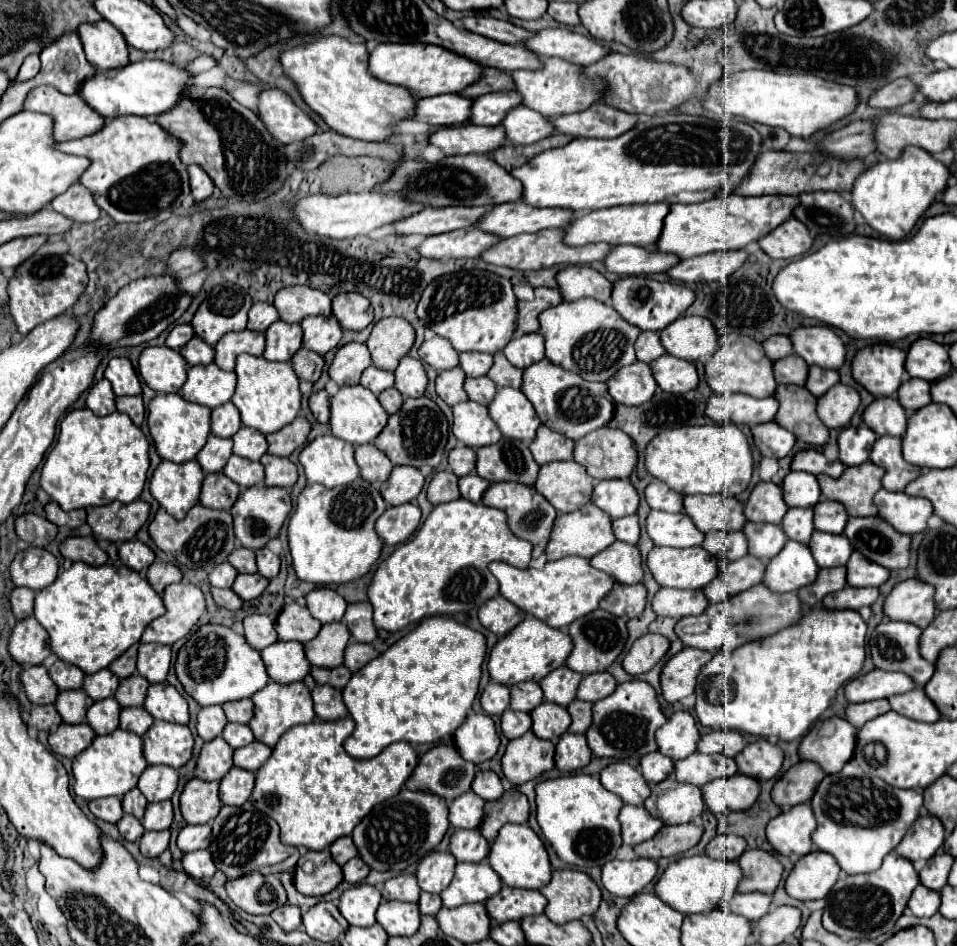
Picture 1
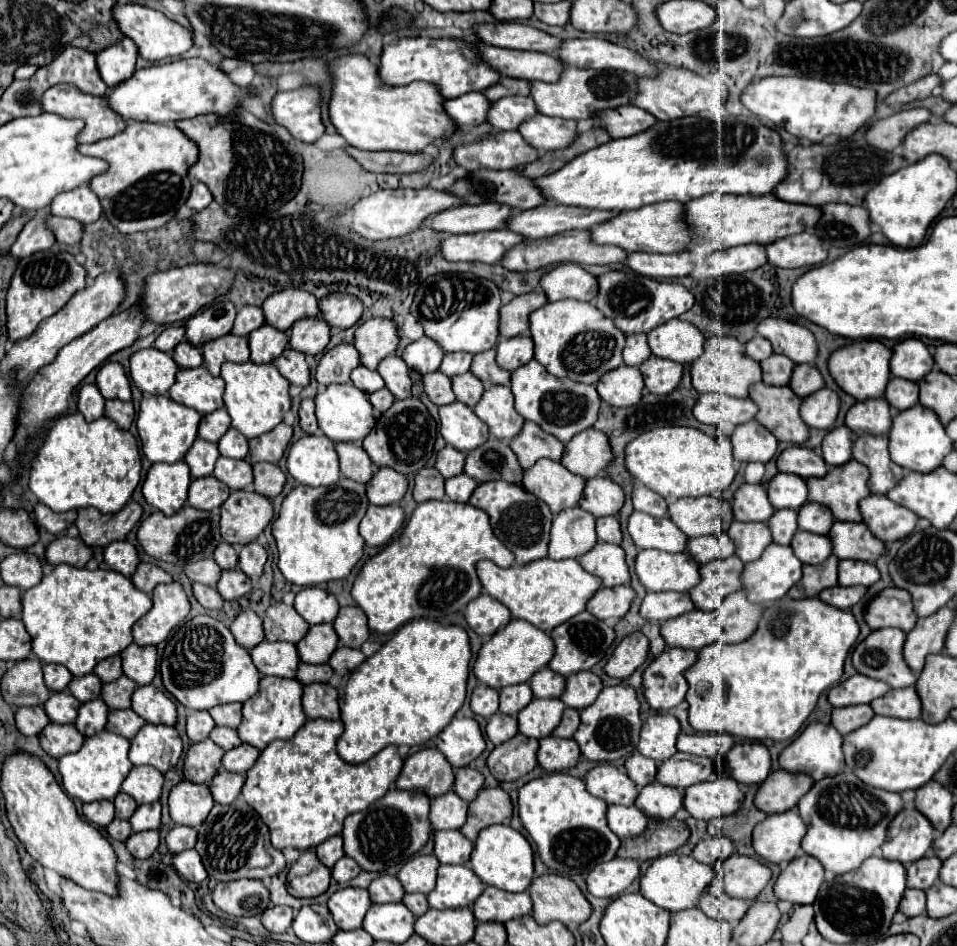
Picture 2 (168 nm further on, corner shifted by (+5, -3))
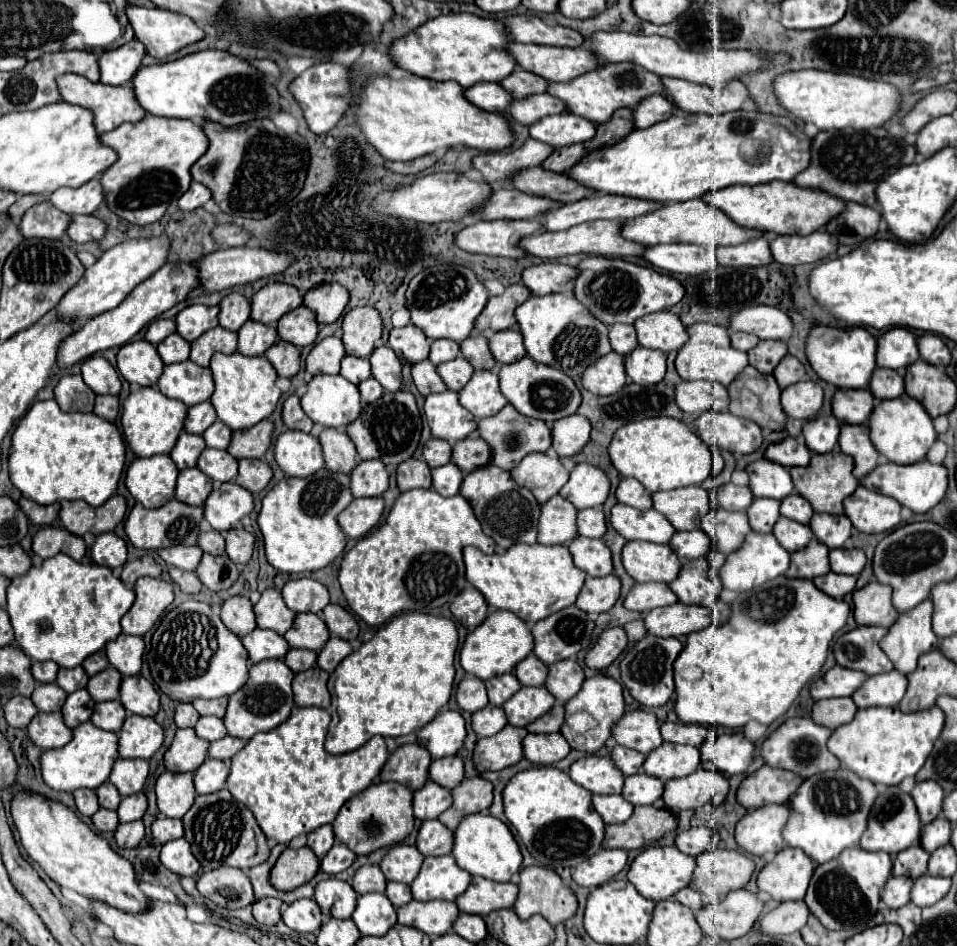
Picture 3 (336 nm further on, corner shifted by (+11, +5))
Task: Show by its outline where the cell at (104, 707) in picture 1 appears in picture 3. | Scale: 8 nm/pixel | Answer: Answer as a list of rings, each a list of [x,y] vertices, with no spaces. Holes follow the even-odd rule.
[[[79,689],[79,691],[71,693],[63,705],[65,725],[75,729],[77,725],[89,721],[93,715],[93,707],[95,707],[95,701],[87,689]]]

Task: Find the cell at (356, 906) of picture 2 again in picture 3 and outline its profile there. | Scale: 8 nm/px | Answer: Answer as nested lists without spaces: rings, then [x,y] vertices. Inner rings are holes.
[[[327,879],[315,887],[315,901],[321,907],[323,917],[349,919],[357,905],[357,893],[345,881]]]

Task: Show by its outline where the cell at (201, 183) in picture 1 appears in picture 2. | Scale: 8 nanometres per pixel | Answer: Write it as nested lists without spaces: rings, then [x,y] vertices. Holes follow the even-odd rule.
[[[195,183],[191,189],[191,195],[187,199],[187,207],[191,207],[193,211],[203,211],[205,207],[209,207],[211,201],[213,201],[211,191],[203,183]]]

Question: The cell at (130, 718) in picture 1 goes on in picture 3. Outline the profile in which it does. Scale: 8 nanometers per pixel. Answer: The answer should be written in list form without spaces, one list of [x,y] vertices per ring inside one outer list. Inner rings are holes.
[[[105,701],[105,703],[95,705],[91,721],[105,731],[119,733],[125,717],[127,717],[127,711],[125,707],[121,707],[121,701]]]

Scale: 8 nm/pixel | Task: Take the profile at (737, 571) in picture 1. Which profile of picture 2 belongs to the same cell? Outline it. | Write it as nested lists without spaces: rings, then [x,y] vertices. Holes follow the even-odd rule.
[[[736,555],[701,565],[699,567],[701,581],[689,591],[691,601],[693,601],[693,591],[703,593],[705,597],[717,597],[717,599],[723,599],[725,595],[739,591],[741,589],[741,585],[739,585],[741,569],[743,569],[743,563]]]

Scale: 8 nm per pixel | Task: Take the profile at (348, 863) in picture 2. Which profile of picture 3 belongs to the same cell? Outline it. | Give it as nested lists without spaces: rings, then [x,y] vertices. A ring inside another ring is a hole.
[[[337,843],[329,849],[329,853],[321,859],[321,871],[329,873],[329,875],[337,875],[341,871],[345,871],[347,867],[351,867],[351,863],[355,861],[355,853],[349,851],[345,845]]]

